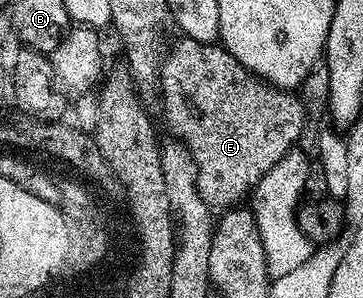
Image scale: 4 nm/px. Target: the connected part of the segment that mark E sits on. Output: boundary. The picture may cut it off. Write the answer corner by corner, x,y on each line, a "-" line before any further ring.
184,37
178,40
168,48
167,66
159,83
165,123
173,134
170,136
184,146
197,165
197,188
203,201
213,209
232,209
280,158
298,146
297,138
305,131
305,107
297,93
266,83
217,43
200,43

